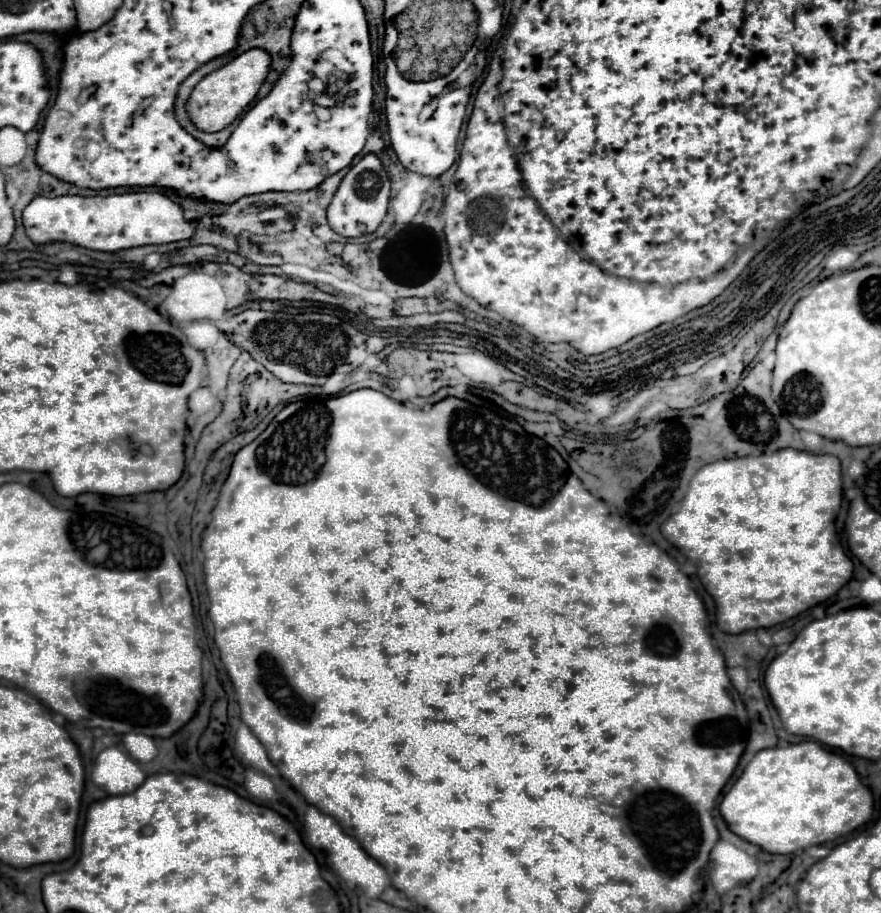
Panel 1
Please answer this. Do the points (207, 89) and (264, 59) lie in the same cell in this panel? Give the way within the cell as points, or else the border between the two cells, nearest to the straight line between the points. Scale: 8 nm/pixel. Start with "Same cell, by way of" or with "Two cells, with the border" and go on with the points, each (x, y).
Same cell, by way of (207, 87), (227, 72), (253, 73)

